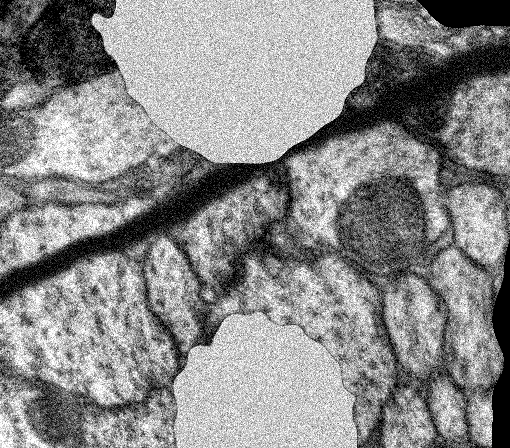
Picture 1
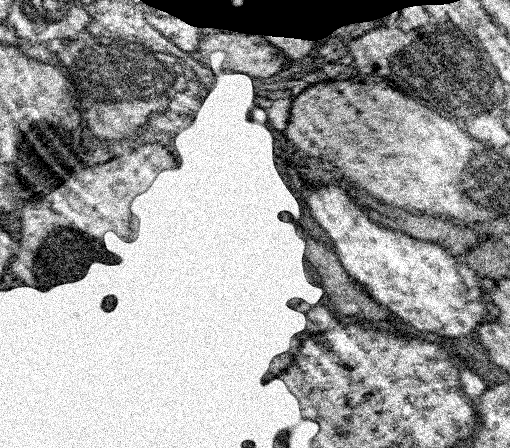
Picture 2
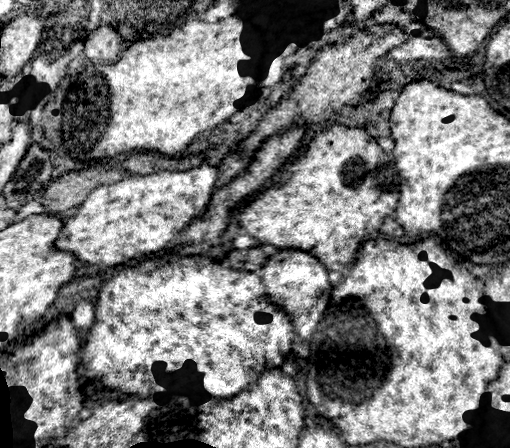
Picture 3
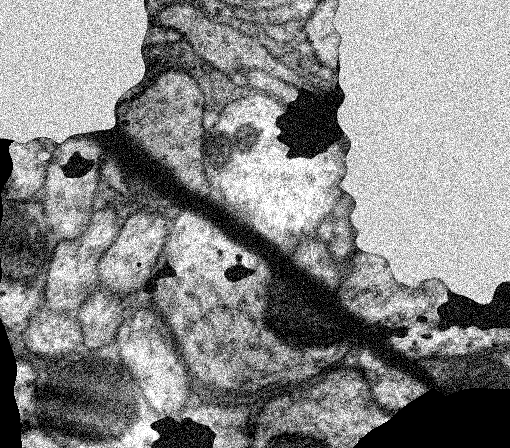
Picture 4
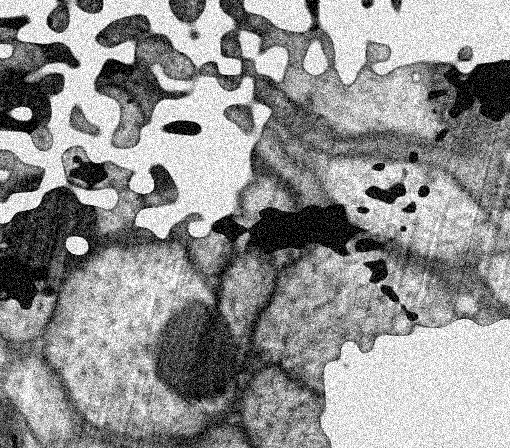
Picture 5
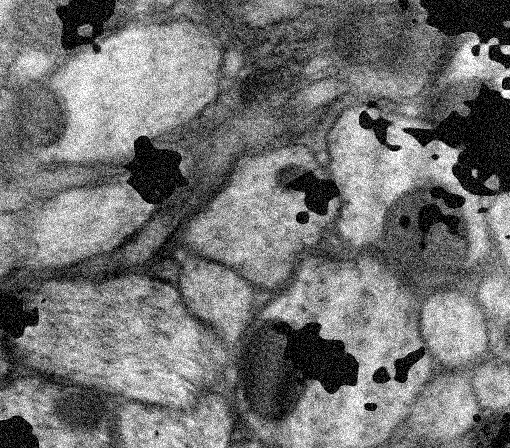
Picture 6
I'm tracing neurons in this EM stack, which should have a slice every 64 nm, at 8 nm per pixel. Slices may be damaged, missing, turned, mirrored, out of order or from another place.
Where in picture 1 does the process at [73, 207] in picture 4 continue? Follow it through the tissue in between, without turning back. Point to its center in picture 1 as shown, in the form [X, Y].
[481, 229]

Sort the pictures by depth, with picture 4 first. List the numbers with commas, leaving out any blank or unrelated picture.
4, 5, 3, 1, 2, 6

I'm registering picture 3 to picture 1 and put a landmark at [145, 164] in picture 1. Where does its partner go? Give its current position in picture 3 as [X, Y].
[209, 127]

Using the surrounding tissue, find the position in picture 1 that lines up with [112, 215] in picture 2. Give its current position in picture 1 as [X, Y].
[347, 157]

